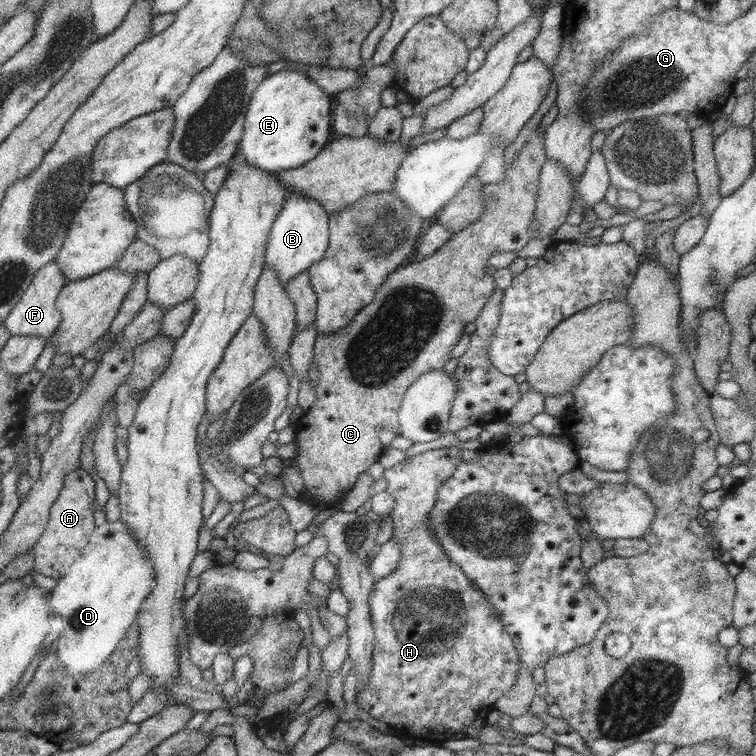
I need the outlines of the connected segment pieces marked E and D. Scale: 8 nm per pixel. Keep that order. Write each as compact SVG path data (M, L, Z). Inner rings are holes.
M283 68L267 75L251 93L247 105L243 133L237 146L243 160L253 168L271 173L303 166L330 140L332 107L331 96L301 70Z
M116 520L94 527L89 540L79 549L79 554L69 565L67 572L48 593L47 604L50 609L49 635L55 637L55 654L67 672L67 678L77 678L85 672L91 672L99 662L103 662L115 650L121 636L125 634L131 622L136 620L143 599L155 587L155 568L143 548L137 544L129 528Z

